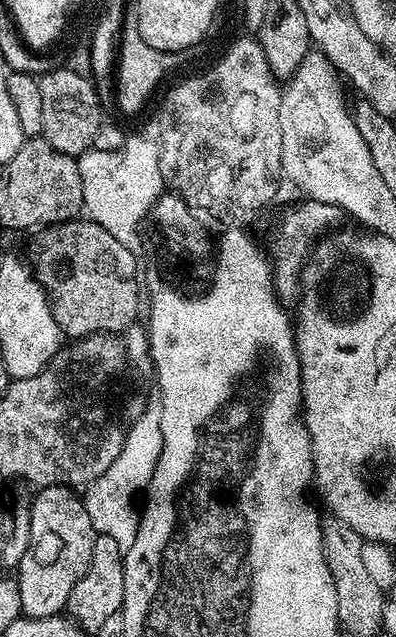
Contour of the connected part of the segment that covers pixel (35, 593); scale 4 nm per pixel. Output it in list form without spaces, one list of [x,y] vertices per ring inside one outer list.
[[[44,487],[37,492],[34,503],[29,504],[32,513],[32,533],[30,534],[30,550],[24,553],[16,568],[16,578],[20,589],[20,605],[22,615],[28,619],[43,619],[66,611],[66,602],[80,577],[88,573],[88,565],[92,561],[92,545],[96,534],[92,525],[92,517],[88,517],[88,509],[77,490],[69,487]]]

